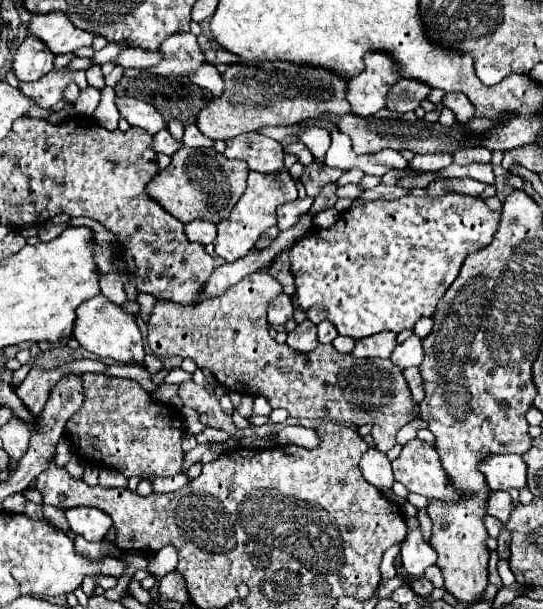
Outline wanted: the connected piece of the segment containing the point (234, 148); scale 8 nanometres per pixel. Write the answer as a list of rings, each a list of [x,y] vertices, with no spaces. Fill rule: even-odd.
[[[258,131],[228,139],[224,155],[228,159],[246,161],[248,167],[258,173],[274,173],[284,167],[284,147]]]

